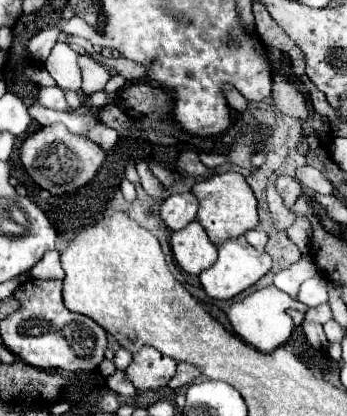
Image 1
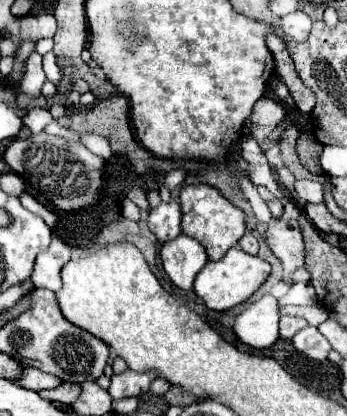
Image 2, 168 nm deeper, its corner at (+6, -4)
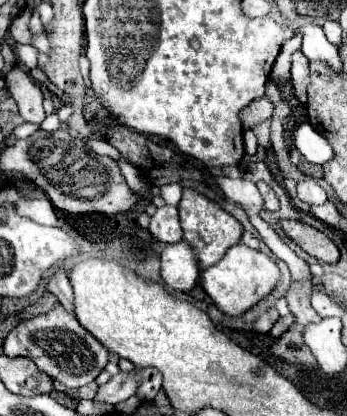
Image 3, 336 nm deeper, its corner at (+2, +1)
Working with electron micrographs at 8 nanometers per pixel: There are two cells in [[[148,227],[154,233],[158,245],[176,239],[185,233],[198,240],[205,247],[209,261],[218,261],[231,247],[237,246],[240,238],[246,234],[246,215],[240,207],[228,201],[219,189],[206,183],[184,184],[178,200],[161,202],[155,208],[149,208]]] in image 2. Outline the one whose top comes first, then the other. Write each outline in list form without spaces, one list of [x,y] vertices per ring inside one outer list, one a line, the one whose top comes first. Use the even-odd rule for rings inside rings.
[[[206,183],[184,184],[178,198],[182,208],[182,233],[198,240],[205,247],[209,261],[218,261],[231,247],[237,246],[246,234],[246,215],[240,207],[228,201],[219,189]]]
[[[178,200],[161,202],[155,208],[149,208],[148,227],[154,233],[158,245],[176,239],[182,234],[182,208]]]

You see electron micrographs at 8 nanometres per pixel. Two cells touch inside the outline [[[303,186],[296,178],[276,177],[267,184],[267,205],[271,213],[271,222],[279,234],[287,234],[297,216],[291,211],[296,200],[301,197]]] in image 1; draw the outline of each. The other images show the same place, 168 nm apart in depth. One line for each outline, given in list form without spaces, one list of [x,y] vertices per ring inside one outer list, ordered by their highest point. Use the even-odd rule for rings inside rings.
[[[278,176],[276,179],[274,179],[274,182],[276,192],[278,192],[278,195],[280,195],[280,198],[282,198],[285,207],[291,209],[291,207],[296,204],[296,200],[299,199],[299,197],[301,197],[303,194],[303,186],[298,183],[296,178],[290,177]]]
[[[270,179],[267,184],[267,205],[271,213],[271,222],[275,231],[279,234],[287,234],[290,226],[293,226],[297,216],[292,213],[291,209],[285,207],[282,198],[275,189],[274,179]]]

